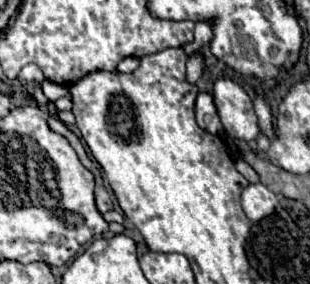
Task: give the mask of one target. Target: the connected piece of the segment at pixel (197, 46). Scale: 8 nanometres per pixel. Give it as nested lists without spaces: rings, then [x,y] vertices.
[[[197,22],[197,24],[195,24],[195,42],[193,42],[193,44],[185,44],[183,48],[185,48],[187,54],[197,52],[197,50],[201,50],[203,44],[211,42],[211,38],[213,38],[213,30],[211,30],[211,26],[205,24],[205,22]]]

